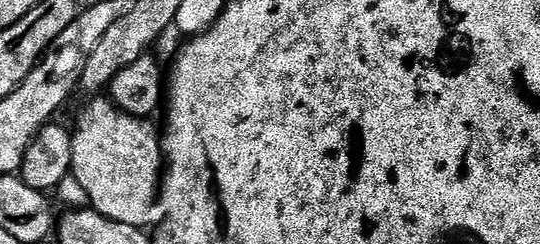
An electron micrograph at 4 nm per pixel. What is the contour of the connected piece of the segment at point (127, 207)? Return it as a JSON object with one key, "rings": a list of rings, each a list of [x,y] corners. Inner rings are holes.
{"rings":[[[96,96],[84,106],[76,118],[76,128],[71,131],[73,140],[73,164],[71,174],[82,184],[88,197],[88,206],[115,222],[143,227],[144,218],[158,210],[158,191],[162,181],[164,143],[155,121],[135,118],[120,110],[107,96]]]}

